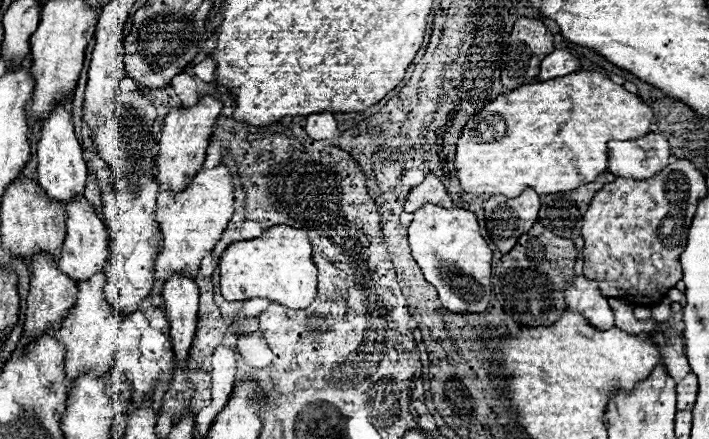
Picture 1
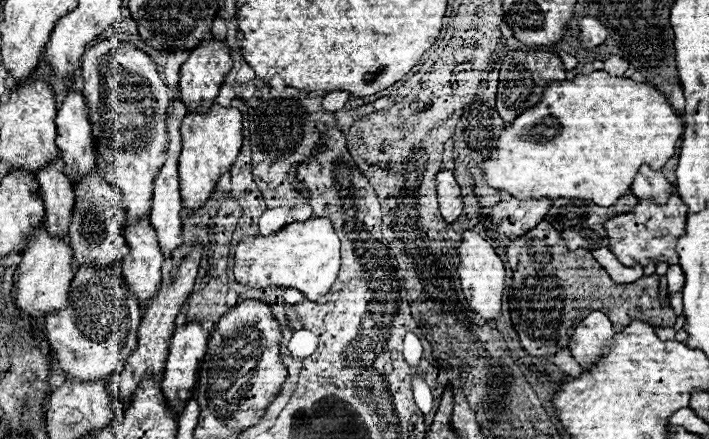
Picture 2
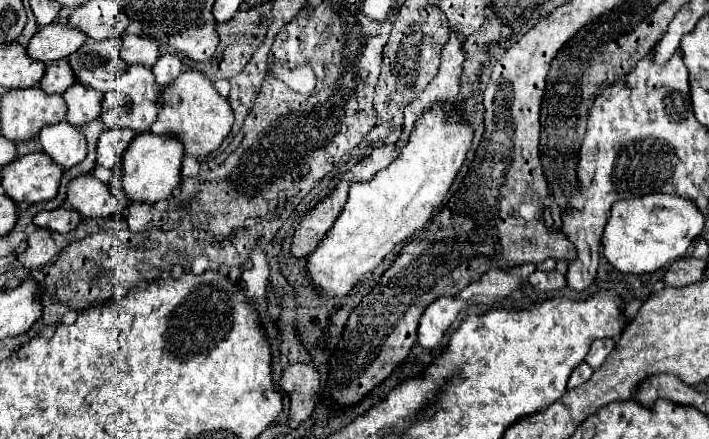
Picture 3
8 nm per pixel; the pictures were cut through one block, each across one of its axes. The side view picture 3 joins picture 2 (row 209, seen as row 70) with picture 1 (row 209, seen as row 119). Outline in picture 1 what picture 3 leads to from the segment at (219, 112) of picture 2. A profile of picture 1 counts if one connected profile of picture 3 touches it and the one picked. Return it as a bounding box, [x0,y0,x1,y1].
[150,164,234,304]

